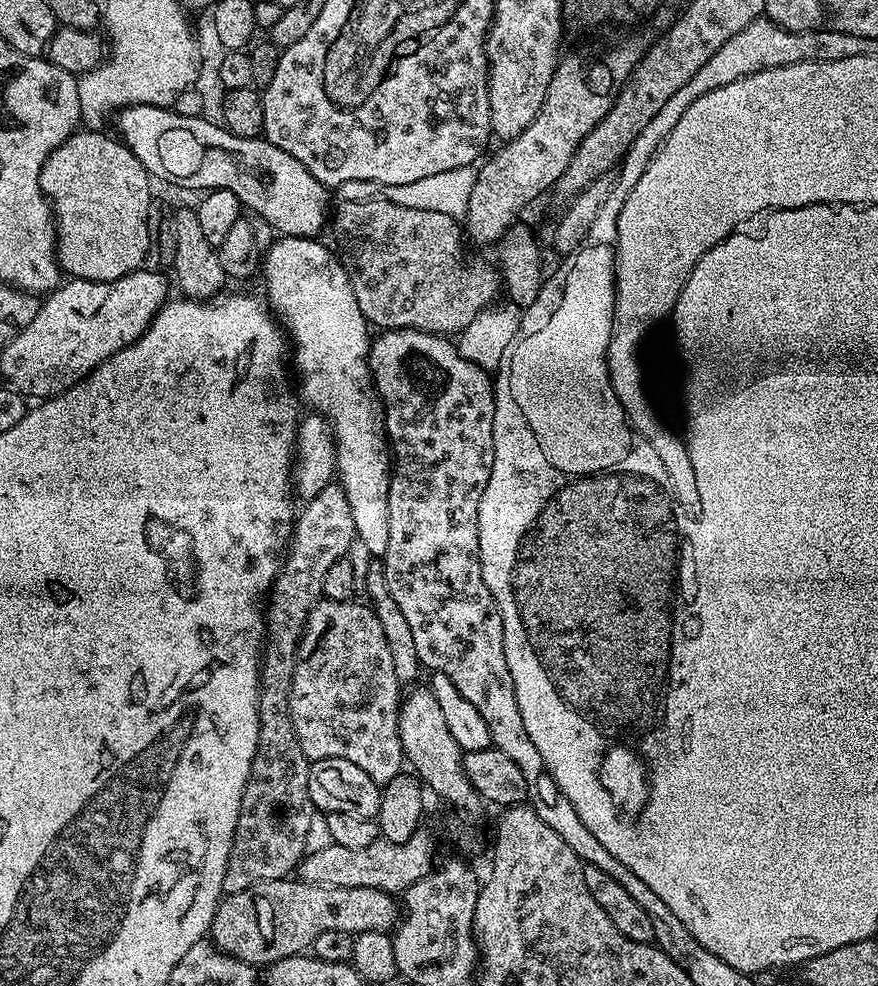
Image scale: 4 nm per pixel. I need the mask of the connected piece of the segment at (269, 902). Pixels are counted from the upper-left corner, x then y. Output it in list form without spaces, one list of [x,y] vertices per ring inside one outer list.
[[[299,878],[258,882],[241,892],[229,892],[216,905],[210,929],[211,943],[227,956],[236,956],[253,966],[271,966],[282,958],[307,953],[318,934],[342,930],[355,938],[363,932],[391,933],[402,916],[397,897],[377,888],[331,888],[325,884],[306,884]]]

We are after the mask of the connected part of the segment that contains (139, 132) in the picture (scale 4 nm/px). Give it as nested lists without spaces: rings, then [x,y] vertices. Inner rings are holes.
[[[139,104],[133,108],[125,108],[119,113],[116,128],[120,133],[118,133],[119,139],[122,141],[130,151],[134,154],[134,158],[138,158],[138,162],[142,162],[142,166],[146,169],[149,177],[155,178],[157,181],[169,180],[172,184],[185,184],[188,188],[204,188],[203,190],[211,190],[214,188],[229,188],[232,193],[240,199],[241,205],[245,209],[248,208],[252,212],[257,212],[266,223],[272,228],[277,228],[280,234],[284,236],[298,236],[301,238],[316,238],[320,232],[320,227],[324,224],[324,215],[326,217],[329,215],[330,206],[328,208],[328,196],[330,200],[330,192],[325,184],[318,182],[318,178],[314,178],[314,174],[310,174],[310,170],[306,170],[306,166],[302,166],[302,162],[298,162],[298,158],[294,158],[290,154],[286,154],[286,150],[282,150],[278,146],[274,146],[263,138],[257,138],[251,140],[250,138],[238,138],[233,136],[227,128],[221,126],[219,123],[211,124],[208,118],[204,116],[195,116],[194,118],[186,118],[182,114],[178,114],[171,107],[166,108],[155,108],[154,106],[146,106],[145,104]]]

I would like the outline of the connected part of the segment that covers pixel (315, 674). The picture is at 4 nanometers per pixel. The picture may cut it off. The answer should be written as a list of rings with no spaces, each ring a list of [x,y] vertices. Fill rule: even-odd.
[[[317,600],[308,612],[300,646],[296,649],[297,662],[288,687],[288,713],[298,746],[309,761],[326,758],[346,758],[374,778],[378,785],[389,784],[401,775],[400,764],[405,763],[402,742],[398,734],[398,718],[402,703],[402,683],[395,674],[394,660],[383,634],[382,623],[367,603],[351,600]]]

